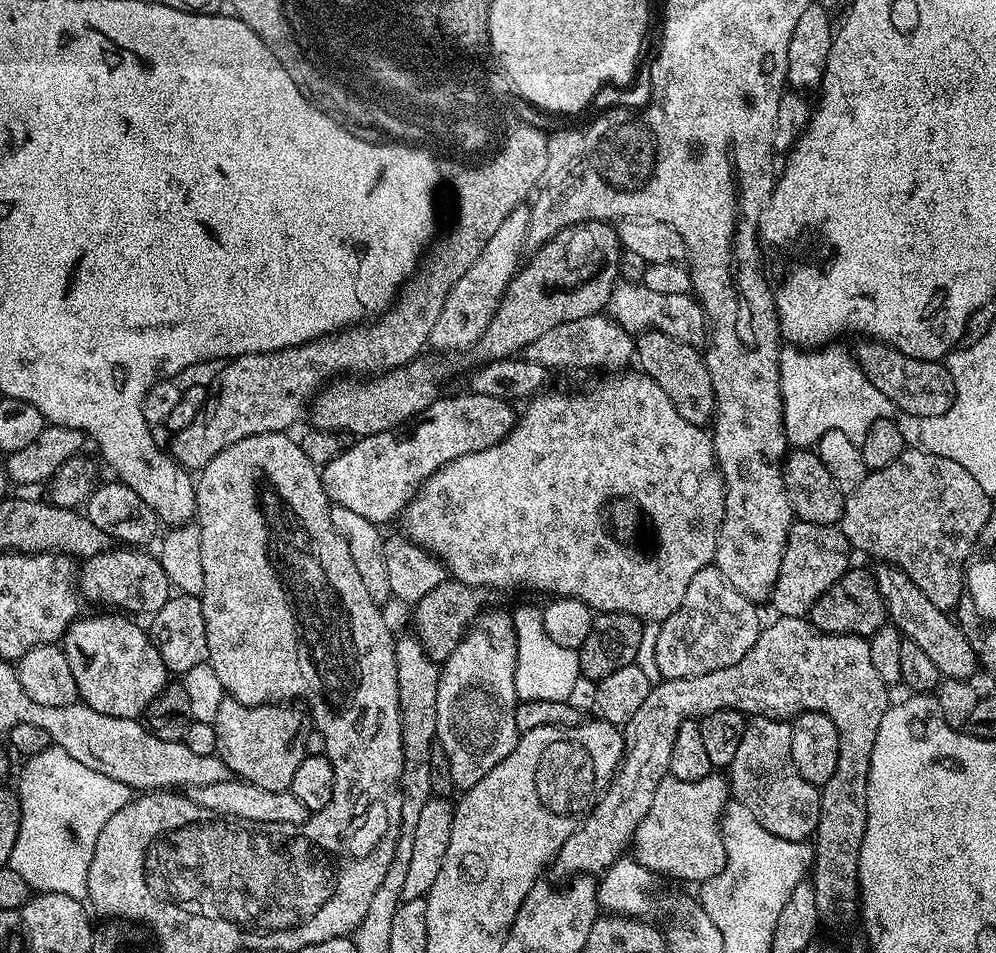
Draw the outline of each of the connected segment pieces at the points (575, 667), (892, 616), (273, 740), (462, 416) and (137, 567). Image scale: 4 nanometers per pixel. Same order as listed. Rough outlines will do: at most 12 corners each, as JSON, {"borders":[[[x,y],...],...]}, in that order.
{"borders":[[[524,604],[516,627],[517,701],[570,698],[580,653]],[[875,565],[888,620],[941,677],[972,680],[959,623],[901,568]],[[280,702],[218,706],[216,750],[233,777],[291,789],[304,720]],[[437,398],[323,465],[329,501],[384,526],[439,468],[502,442],[507,400]],[[113,546],[78,568],[83,599],[128,614],[162,610],[159,559]]]}

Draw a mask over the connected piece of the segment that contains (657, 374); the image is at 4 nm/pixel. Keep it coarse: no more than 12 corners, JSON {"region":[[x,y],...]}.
{"region":[[660,331],[639,333],[634,356],[686,422],[714,418],[703,353]]}

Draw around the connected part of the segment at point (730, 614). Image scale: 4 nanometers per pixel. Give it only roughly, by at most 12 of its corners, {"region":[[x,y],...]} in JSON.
{"region":[[715,566],[660,624],[656,657],[690,678],[734,666],[757,605]]}

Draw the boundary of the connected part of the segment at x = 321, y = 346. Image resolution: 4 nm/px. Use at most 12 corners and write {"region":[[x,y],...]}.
{"region":[[462,202],[379,318],[234,356],[206,415],[171,437],[189,470],[292,430],[345,374],[429,347],[450,290],[498,231]]}

